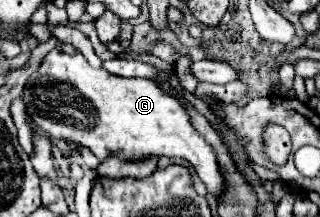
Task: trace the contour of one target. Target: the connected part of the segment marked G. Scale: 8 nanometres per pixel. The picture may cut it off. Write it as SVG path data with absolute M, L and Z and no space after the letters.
M57 42L39 70L27 80L23 102L35 126L49 138L75 140L87 146L99 162L115 154L129 162L161 156L183 158L195 168L209 194L221 198L225 192L225 178L213 146L193 128L179 100L165 94L153 80L121 78L103 68L95 70L71 44Z

